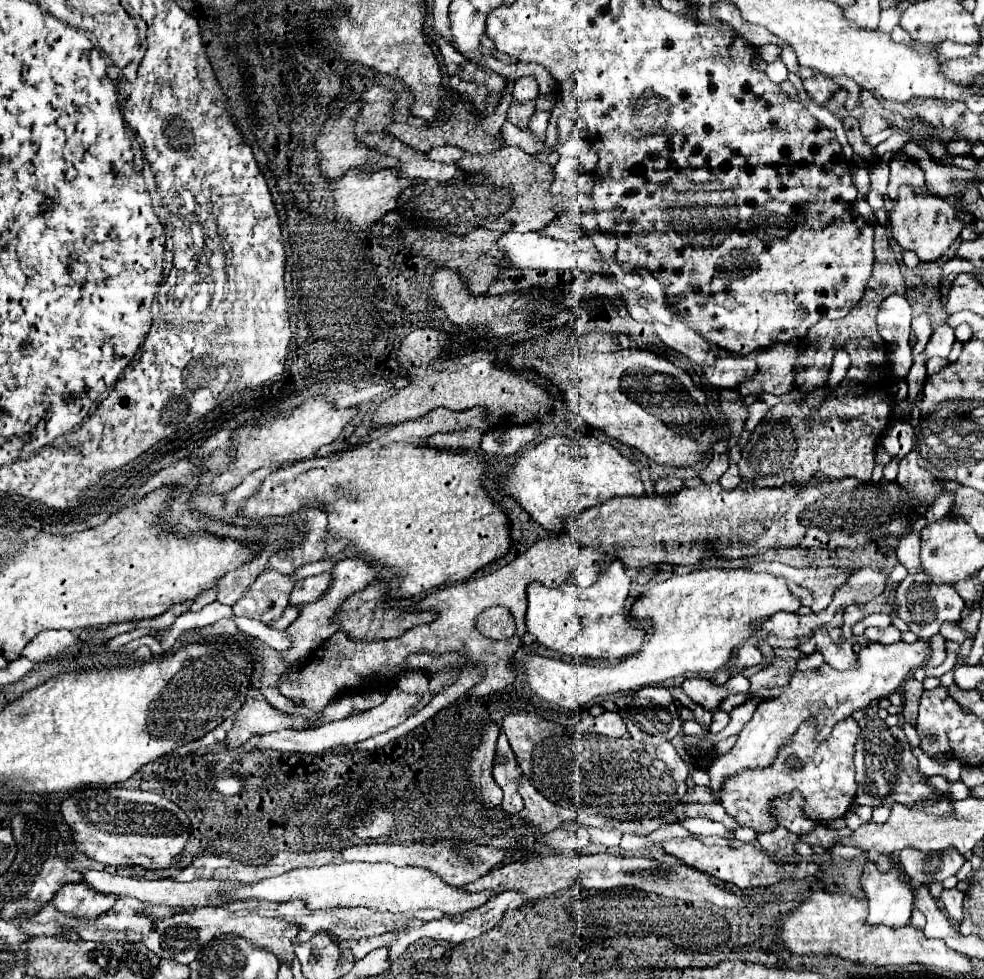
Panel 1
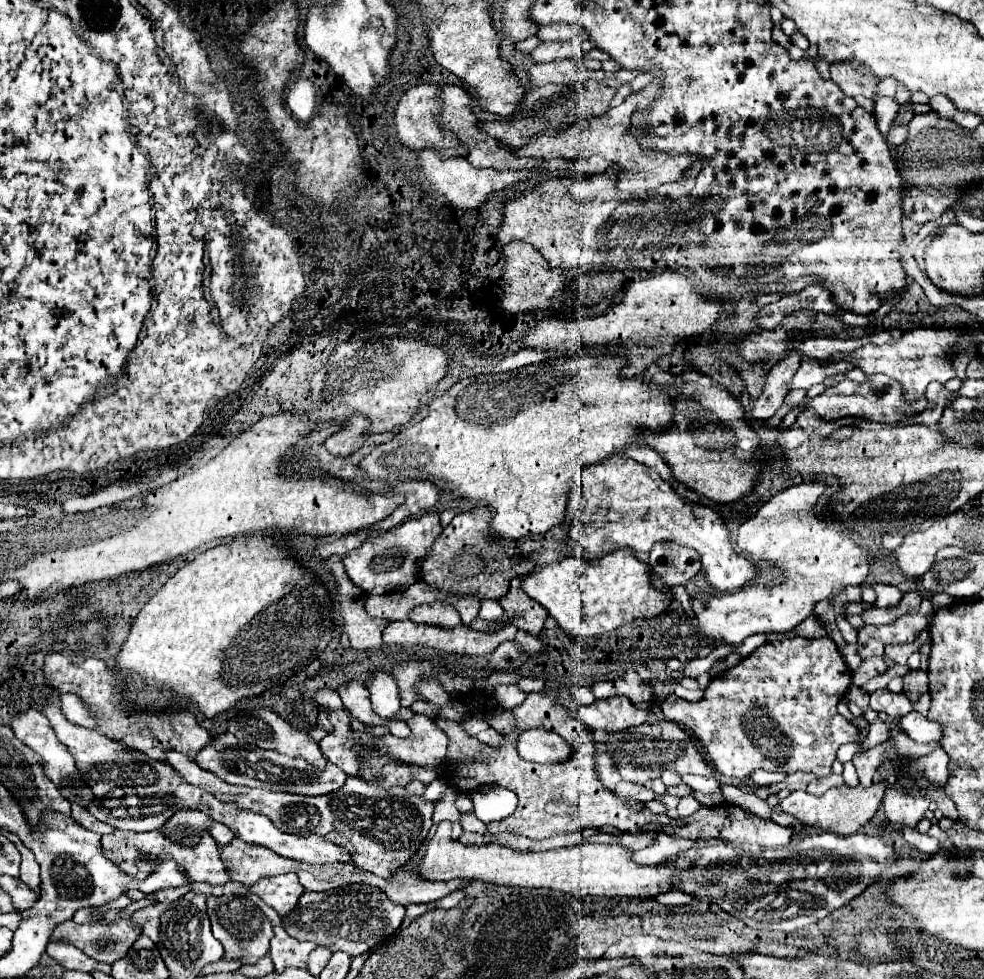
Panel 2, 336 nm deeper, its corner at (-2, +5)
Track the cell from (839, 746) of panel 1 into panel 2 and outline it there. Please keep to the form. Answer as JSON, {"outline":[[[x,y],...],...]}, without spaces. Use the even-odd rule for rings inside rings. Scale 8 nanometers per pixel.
{"outline":[[[787,637],[775,643],[761,645],[749,657],[741,659],[739,665],[731,667],[725,675],[713,679],[707,685],[703,699],[699,703],[691,703],[681,697],[669,695],[663,701],[661,709],[665,719],[679,723],[685,731],[693,735],[693,739],[703,741],[705,759],[723,775],[751,775],[755,769],[777,773],[807,771],[821,775],[829,771],[831,763],[835,761],[835,753],[843,743],[859,739],[859,729],[839,715],[833,707],[843,699],[849,685],[851,671],[841,659],[839,649],[831,637]]]}

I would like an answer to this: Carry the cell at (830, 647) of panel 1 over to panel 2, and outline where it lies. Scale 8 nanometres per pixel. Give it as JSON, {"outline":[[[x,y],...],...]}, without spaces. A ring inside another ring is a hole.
{"outline":[[[851,685],[849,689],[847,689],[847,701],[851,701],[851,703],[855,703],[855,705],[859,705],[863,711],[867,709],[867,705],[869,705],[869,693],[867,691],[863,691],[861,687],[855,687],[855,685]]]}

